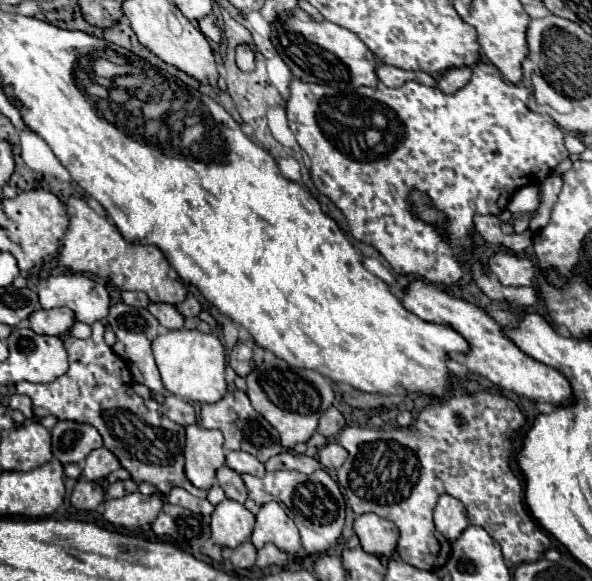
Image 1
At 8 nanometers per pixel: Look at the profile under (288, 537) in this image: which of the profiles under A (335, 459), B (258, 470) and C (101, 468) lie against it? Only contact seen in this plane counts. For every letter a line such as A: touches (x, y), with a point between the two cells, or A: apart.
A: apart
B: apart
C: apart

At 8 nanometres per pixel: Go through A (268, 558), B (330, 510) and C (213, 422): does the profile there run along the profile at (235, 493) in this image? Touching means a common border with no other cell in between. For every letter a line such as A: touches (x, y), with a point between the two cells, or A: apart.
A: apart
B: touches (244, 487)
C: apart

